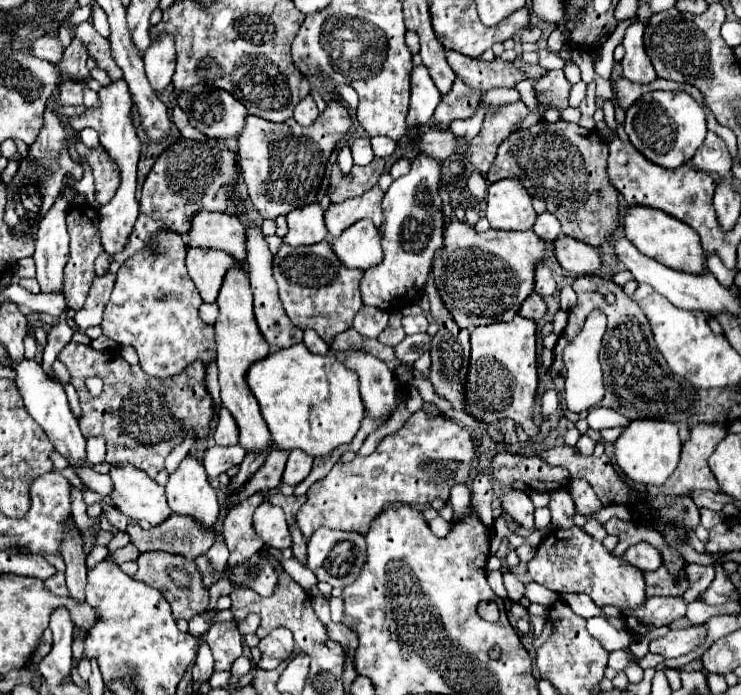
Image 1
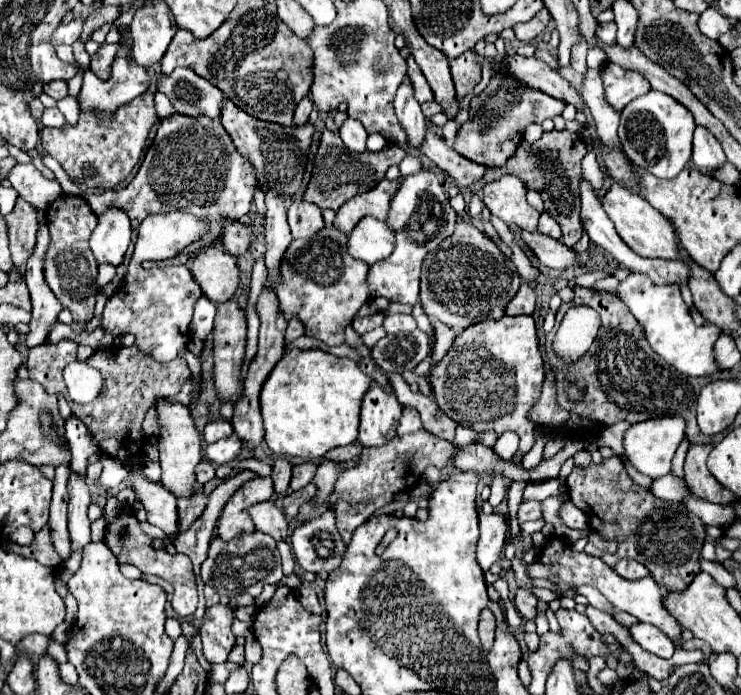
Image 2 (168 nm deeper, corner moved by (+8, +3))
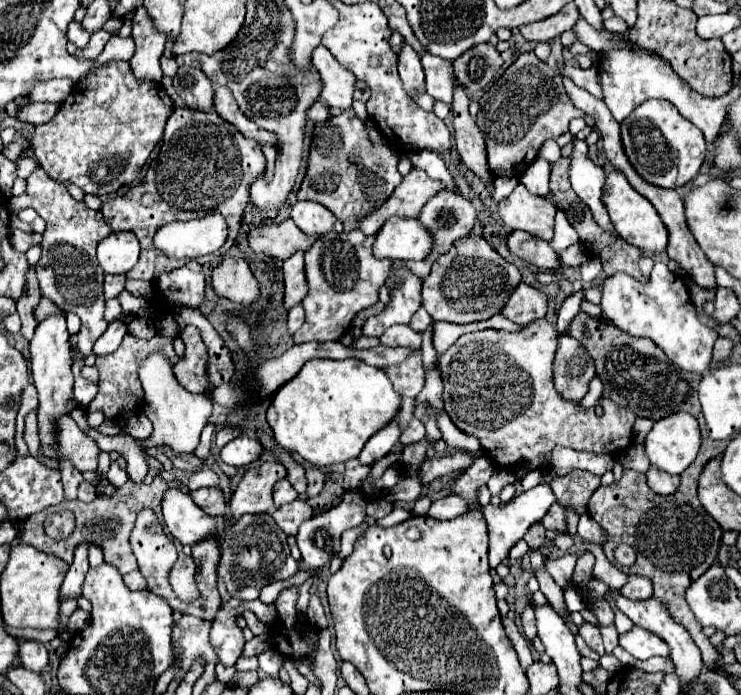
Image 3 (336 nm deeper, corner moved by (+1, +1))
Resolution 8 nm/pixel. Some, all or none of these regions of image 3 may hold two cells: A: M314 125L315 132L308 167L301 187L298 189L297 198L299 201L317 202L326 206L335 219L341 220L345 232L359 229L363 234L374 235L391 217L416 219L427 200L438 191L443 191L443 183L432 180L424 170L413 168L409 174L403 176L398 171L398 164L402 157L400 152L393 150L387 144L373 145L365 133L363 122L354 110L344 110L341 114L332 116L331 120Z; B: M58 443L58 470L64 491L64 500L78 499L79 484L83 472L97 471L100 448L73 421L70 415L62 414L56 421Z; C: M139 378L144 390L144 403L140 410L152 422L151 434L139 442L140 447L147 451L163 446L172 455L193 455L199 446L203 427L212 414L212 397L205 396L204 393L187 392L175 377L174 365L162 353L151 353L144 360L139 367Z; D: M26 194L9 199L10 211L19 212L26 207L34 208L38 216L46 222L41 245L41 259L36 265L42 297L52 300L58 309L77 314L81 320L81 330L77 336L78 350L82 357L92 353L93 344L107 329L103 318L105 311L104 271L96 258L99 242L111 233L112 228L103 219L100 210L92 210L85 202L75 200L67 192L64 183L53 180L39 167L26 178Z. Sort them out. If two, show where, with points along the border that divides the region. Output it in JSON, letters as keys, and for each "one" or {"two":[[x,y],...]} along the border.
{"A":{"two":[[404,176],[379,207],[362,216],[357,221],[358,228]]},"B":{"two":[[60,461],[69,460],[82,472]]},"C":"one","D":"one"}

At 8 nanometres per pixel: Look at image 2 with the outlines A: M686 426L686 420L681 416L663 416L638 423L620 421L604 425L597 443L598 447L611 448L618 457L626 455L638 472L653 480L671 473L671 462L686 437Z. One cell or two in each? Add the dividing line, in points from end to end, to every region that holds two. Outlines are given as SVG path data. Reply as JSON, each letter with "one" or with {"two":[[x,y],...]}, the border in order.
{"A":{"two":[[631,423],[623,434],[622,439],[625,454]]}}

